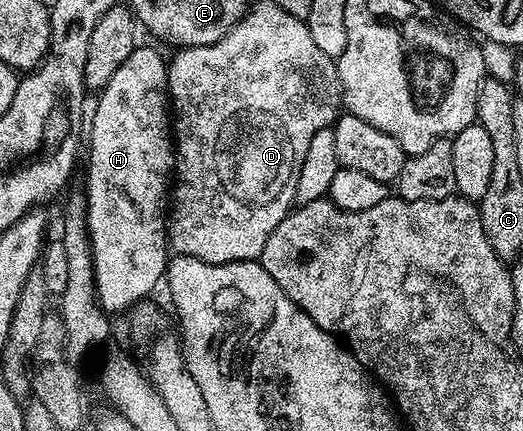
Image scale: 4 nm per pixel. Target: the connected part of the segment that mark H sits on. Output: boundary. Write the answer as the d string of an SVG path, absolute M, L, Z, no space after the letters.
M142 45L134 46L131 57L127 57L127 61L123 61L123 65L119 65L119 69L115 69L115 77L111 77L111 81L108 85L96 96L97 99L97 108L93 111L93 124L88 124L87 127L87 143L89 139L89 168L85 171L85 187L83 186L83 194L85 196L85 224L89 230L89 250L93 253L93 282L95 284L95 290L99 300L99 306L102 311L106 313L114 313L113 311L122 311L122 313L128 312L132 308L133 304L142 300L144 297L149 297L153 290L157 287L157 282L162 282L165 268L167 266L167 219L163 214L163 207L161 211L161 198L166 198L167 188L171 183L171 168L175 163L175 143L171 138L171 100L167 94L167 88L169 85L169 68L167 66L166 56L161 56L159 52L156 51L153 47L141 47Z

